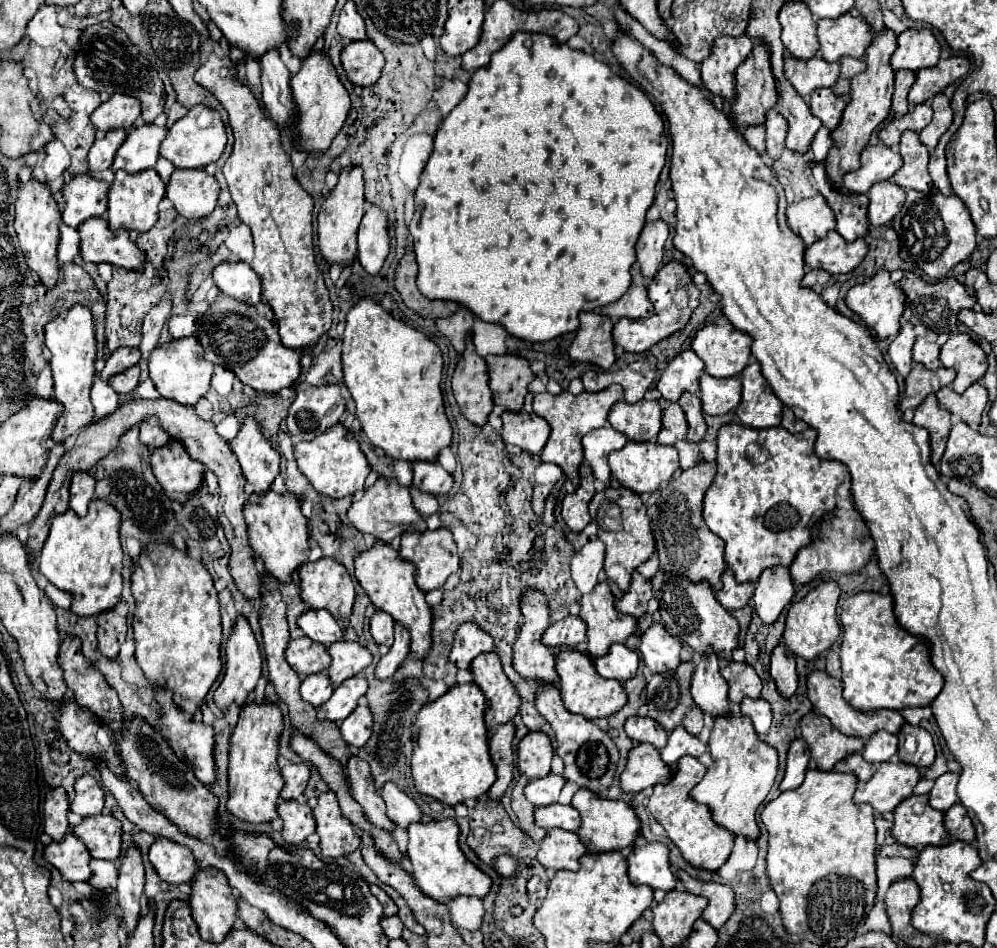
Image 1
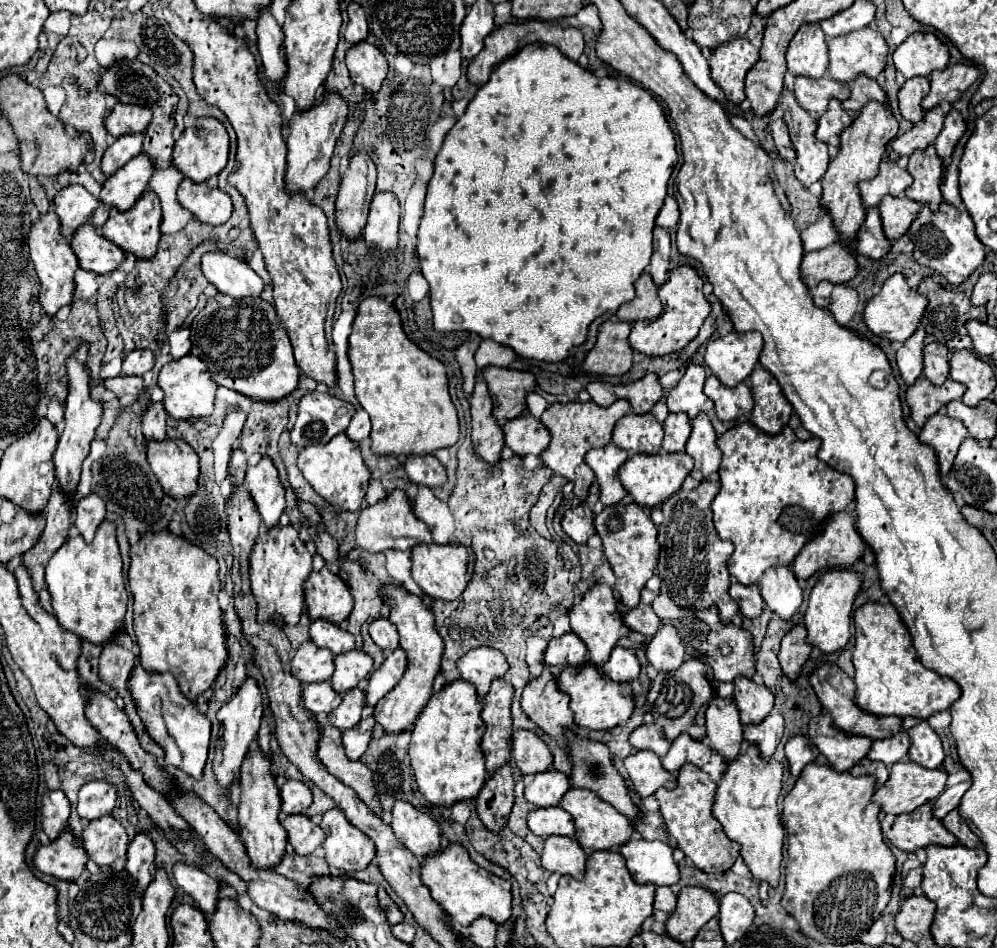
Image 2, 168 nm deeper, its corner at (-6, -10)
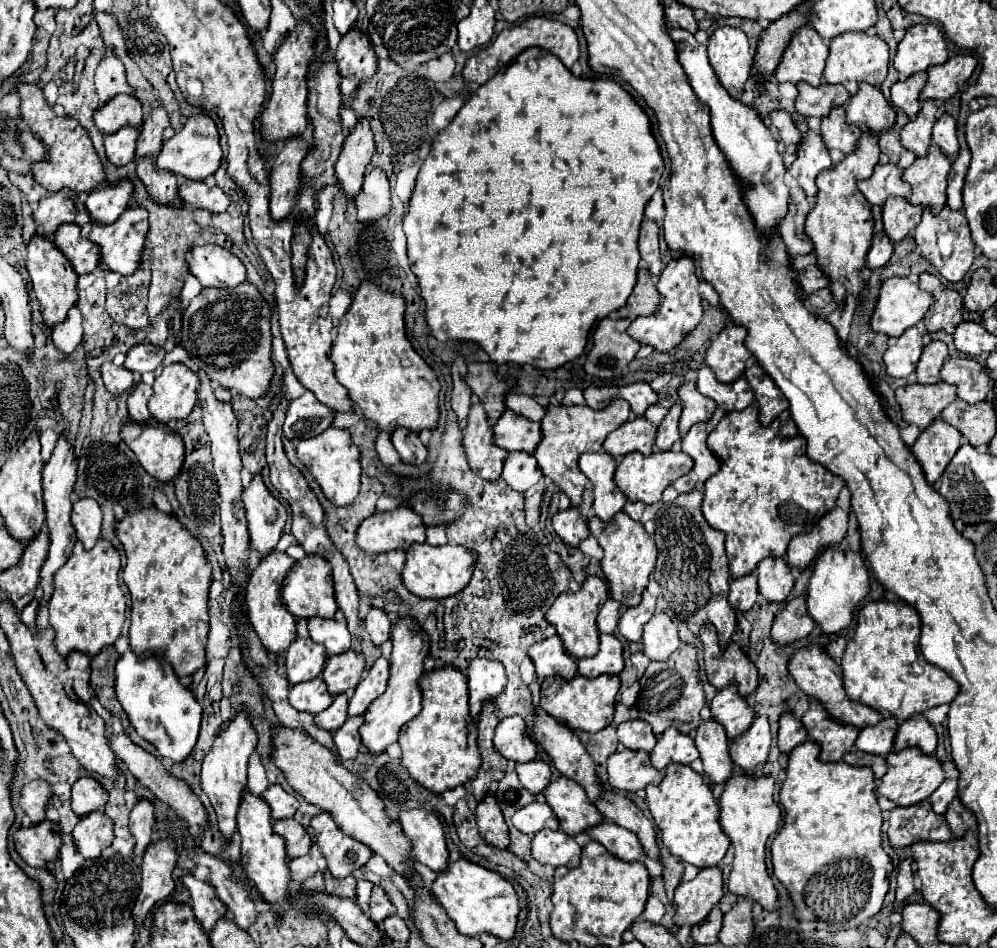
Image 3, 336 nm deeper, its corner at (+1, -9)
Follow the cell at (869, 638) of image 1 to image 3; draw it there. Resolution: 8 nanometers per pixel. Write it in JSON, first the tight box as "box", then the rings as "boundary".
{"box":[841,599,959,719],"boundary":[[[885,599],[867,601],[859,609],[855,637],[847,643],[847,649],[845,649],[843,661],[841,661],[845,691],[853,701],[865,703],[867,707],[873,707],[877,711],[889,711],[897,719],[909,719],[913,715],[929,711],[931,707],[951,703],[957,697],[959,685],[945,671],[941,671],[939,667],[929,665],[927,661],[921,659],[921,655],[917,651],[919,627],[921,627],[921,623],[919,623],[917,611],[903,601],[897,601],[897,603],[885,601]]]}

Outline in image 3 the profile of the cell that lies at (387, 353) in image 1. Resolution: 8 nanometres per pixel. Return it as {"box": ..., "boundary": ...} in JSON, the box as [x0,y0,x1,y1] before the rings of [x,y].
{"box":[329,283,441,465],"boundary":[[[363,283],[355,293],[349,311],[343,315],[343,319],[339,323],[337,339],[333,341],[333,349],[331,349],[329,357],[335,363],[335,375],[337,375],[339,383],[349,391],[351,401],[359,405],[359,409],[363,411],[363,417],[367,421],[375,421],[379,431],[385,431],[389,435],[397,427],[405,427],[405,429],[397,429],[393,433],[393,437],[391,437],[393,447],[397,449],[397,453],[401,455],[401,459],[405,463],[423,465],[427,459],[427,447],[419,441],[419,435],[415,435],[415,433],[437,427],[437,421],[441,415],[441,411],[439,411],[441,385],[437,381],[435,371],[415,353],[415,349],[407,341],[403,313],[405,313],[405,299],[401,295],[381,291],[375,283]]]}

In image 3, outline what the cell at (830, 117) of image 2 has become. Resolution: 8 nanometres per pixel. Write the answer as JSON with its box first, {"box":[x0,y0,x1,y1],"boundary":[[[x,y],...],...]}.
{"box":[821,107,861,155],"boundary":[[[833,107],[833,111],[825,119],[821,119],[821,137],[827,149],[839,149],[847,155],[855,149],[859,135],[861,129],[845,121],[843,107]]]}

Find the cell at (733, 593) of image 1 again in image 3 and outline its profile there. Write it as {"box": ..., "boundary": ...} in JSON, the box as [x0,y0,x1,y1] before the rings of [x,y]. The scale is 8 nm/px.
{"box":[727,573,757,611],"boundary":[[[749,573],[745,577],[733,579],[727,599],[733,605],[733,609],[749,611],[757,601],[757,575]]]}

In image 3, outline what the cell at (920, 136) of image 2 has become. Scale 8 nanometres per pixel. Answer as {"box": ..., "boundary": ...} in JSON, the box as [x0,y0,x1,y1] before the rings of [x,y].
{"box":[899,101,937,157],"boundary":[[[925,101],[919,115],[901,129],[899,141],[907,151],[919,157],[927,153],[927,147],[931,141],[931,129],[935,123],[935,113],[937,113],[937,105],[933,101]]]}

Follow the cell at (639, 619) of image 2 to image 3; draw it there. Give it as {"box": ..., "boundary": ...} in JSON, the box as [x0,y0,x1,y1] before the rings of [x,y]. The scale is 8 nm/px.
{"box":[619,591,657,641],"boundary":[[[645,591],[641,603],[635,605],[635,607],[631,607],[631,609],[627,609],[621,615],[621,619],[619,619],[619,633],[627,641],[641,641],[643,625],[651,619],[651,615],[655,611],[655,601],[657,599]]]}

